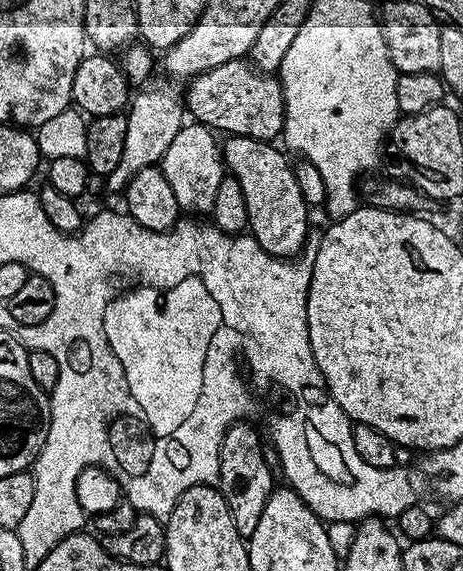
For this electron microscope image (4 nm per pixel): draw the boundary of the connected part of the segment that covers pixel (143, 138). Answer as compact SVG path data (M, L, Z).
M166 79L163 83L155 82L149 89L133 96L128 104L128 110L125 112L128 121L128 133L124 133L124 157L120 157L120 165L112 169L110 175L106 178L106 193L121 194L125 192L128 181L140 173L140 169L148 169L161 164L164 153L168 153L168 145L172 145L172 140L176 133L184 125L184 91L181 86L177 87L172 80Z

